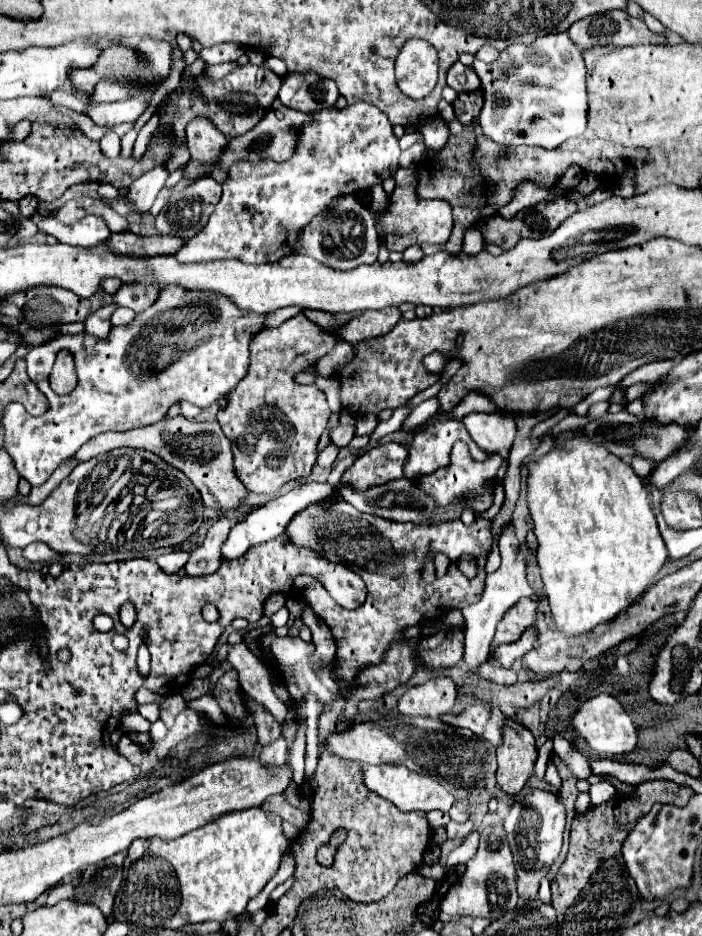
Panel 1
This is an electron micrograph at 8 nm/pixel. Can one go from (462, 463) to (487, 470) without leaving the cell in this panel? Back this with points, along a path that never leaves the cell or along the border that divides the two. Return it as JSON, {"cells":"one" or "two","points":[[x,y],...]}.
{"cells":"one","points":[[475,472]]}

